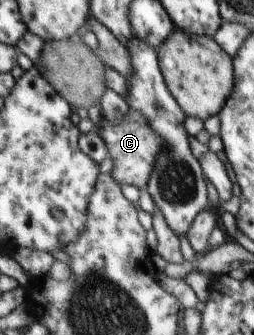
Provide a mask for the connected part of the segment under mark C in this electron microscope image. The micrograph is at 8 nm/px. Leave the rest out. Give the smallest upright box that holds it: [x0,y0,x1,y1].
[97,110,164,189]

